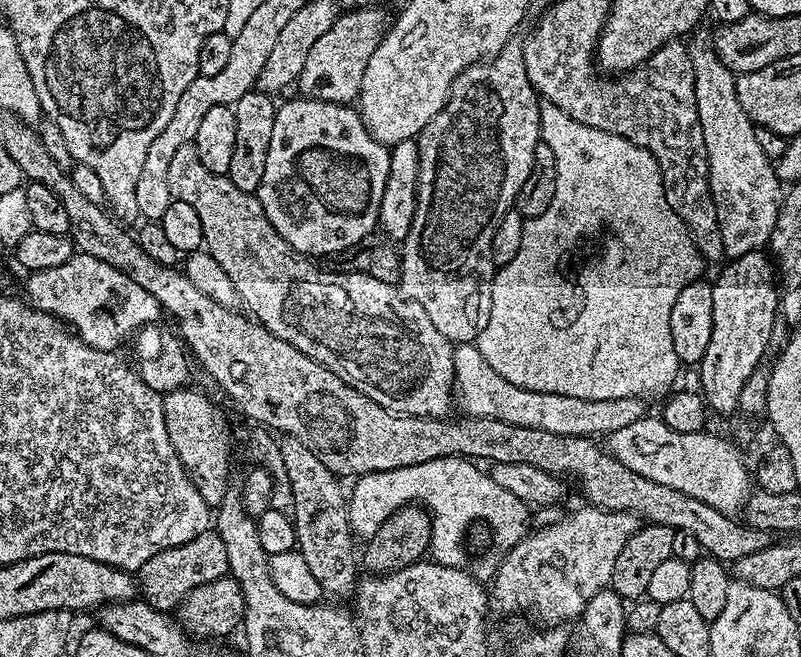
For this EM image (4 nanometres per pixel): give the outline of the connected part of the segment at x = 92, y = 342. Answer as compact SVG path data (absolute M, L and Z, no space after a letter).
M77 251L57 268L31 273L27 280L27 303L40 312L48 312L56 317L92 348L108 348L111 345L112 336L120 336L123 332L135 334L145 325L156 324L160 320L159 316L162 316L159 302L146 290L142 290L142 286L138 286L138 282L134 282L134 278L114 270L114 266L93 256L88 256L85 252Z

